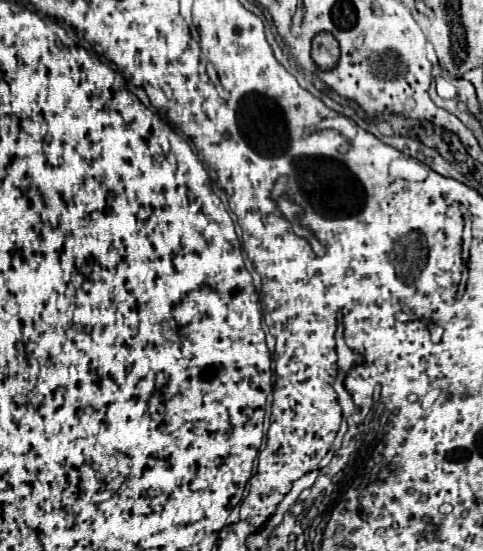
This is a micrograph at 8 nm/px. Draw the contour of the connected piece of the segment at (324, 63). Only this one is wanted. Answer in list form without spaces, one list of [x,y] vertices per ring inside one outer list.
[[[321,32],[313,38],[311,56],[321,70],[333,70],[339,62],[339,44],[329,32]]]

